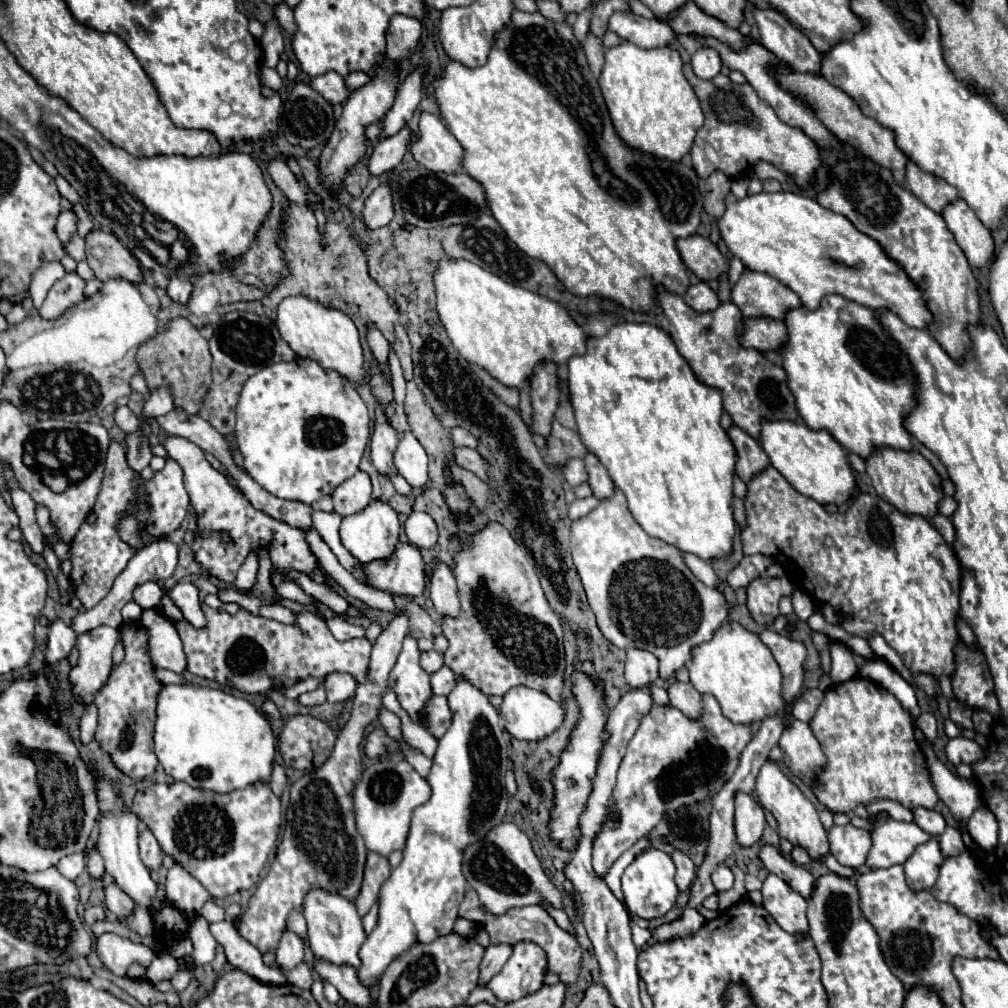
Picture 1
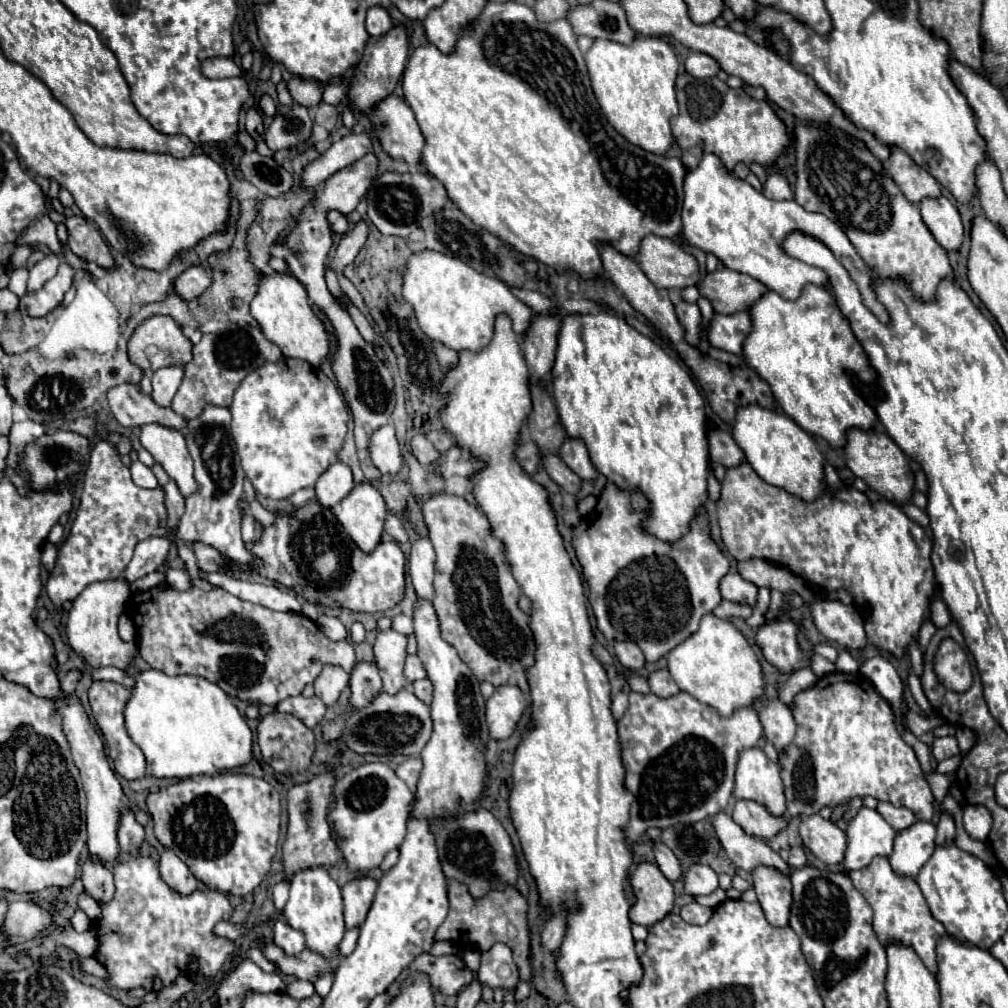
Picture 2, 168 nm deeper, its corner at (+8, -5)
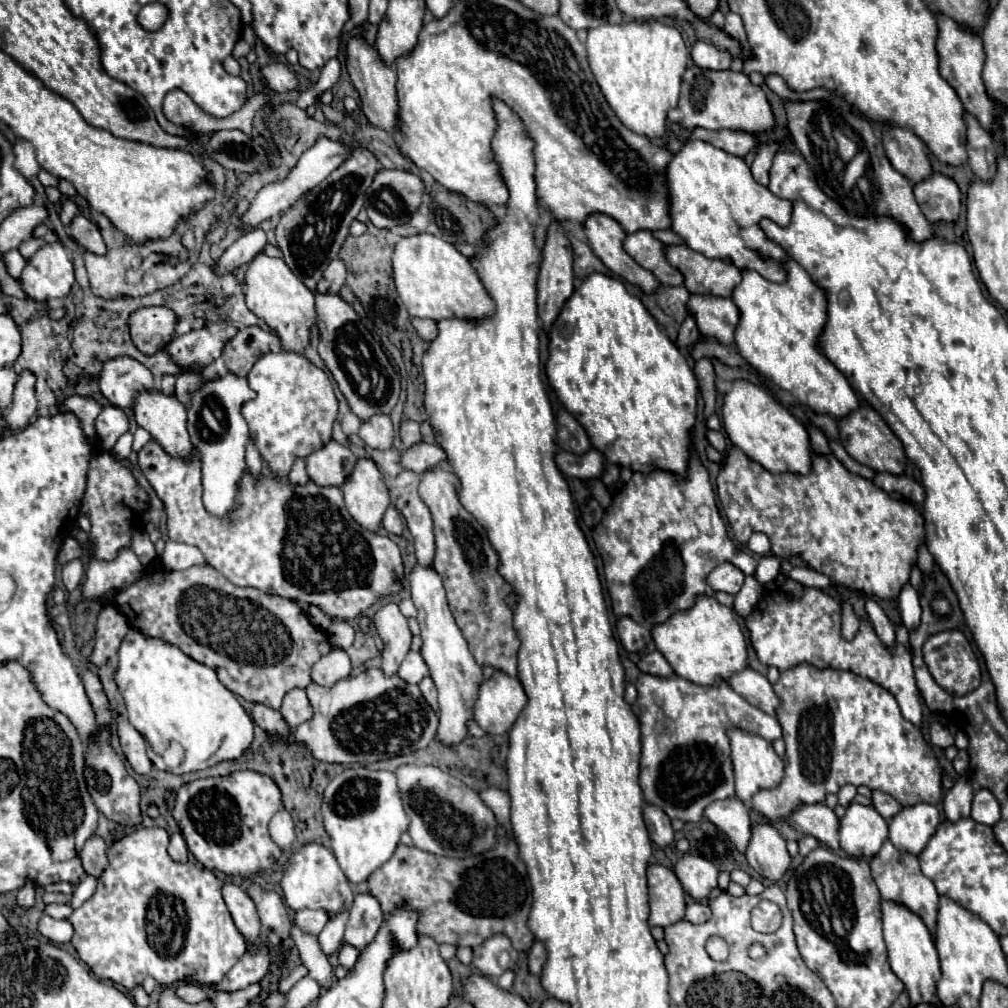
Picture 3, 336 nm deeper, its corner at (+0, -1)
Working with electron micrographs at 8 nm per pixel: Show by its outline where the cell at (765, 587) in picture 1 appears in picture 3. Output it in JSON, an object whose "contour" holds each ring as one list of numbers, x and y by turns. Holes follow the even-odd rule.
{"contour":[[724,561,722,565,714,567,714,569,708,573,706,583,708,583,710,589,716,591,716,593,718,593,718,591,726,591,726,593,730,593,730,595,736,595,736,593,740,591,742,583,744,583,744,573,742,573,738,567,734,567,732,563]]}

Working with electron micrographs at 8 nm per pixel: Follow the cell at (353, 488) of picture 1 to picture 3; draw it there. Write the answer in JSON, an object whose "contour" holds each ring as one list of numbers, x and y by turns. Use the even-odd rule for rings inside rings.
{"contour":[[330,439,326,441,326,445,306,455,304,463,306,463,306,473,314,483,322,487,332,487,332,485,342,487,342,483,346,481,348,473,354,467,354,453,348,447,340,445,338,441]]}

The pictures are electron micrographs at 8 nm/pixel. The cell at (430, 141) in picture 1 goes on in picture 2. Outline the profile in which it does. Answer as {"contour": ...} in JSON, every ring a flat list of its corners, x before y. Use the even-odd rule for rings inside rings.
{"contour":[[388,95,378,107,374,107,372,127,392,159,406,161,408,165,422,163,426,139,422,137,412,109,400,97]]}

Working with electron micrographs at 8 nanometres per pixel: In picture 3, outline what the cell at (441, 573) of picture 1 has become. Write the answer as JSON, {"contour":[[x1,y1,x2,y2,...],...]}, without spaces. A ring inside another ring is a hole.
{"contour":[[408,469,400,471,394,477,390,499,392,499,392,505,402,513,406,527,414,537,416,559,422,565,428,565,434,559,434,533,432,533,430,511,418,497,418,481,420,481,418,473]]}

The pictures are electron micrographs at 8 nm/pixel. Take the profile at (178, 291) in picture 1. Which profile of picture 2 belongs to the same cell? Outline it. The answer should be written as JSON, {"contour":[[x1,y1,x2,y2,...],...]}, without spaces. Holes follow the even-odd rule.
{"contour":[[188,267,174,283,174,291,178,297,182,297,184,301,192,301,198,295,204,293,204,289,210,285,210,277,208,271,204,267]]}

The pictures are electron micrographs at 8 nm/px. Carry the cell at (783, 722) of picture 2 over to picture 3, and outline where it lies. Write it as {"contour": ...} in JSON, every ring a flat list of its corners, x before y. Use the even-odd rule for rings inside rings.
{"contour":[[746,667,738,673,732,673,728,679,728,685,740,695,744,697,750,705,762,709,768,715,776,715,776,707,778,707,778,697,770,685,770,681,754,671,752,667]]}

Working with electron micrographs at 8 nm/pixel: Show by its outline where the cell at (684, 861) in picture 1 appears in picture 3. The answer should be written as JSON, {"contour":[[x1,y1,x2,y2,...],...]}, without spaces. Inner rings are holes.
{"contour":[[646,803,644,807,644,821,650,833,650,839,658,845,658,847,666,847,674,841,674,829,670,823,670,817,666,817,666,813,662,813,662,809,658,809,656,805]]}

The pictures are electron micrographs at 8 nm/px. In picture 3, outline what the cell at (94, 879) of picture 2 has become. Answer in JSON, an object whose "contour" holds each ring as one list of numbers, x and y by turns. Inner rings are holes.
{"contour":[[92,835,92,837,86,841,86,845,84,845,82,851,80,851,80,859,82,859,82,867,84,867,84,871,86,871,88,875,98,877,98,875,106,869,106,865,108,865,106,849,108,849,108,845,104,843,102,837]]}

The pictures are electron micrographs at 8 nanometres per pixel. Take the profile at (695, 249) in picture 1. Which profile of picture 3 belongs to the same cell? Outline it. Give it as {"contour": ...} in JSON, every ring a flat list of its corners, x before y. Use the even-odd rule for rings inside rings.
{"contour":[[636,231,626,235,624,251,644,269,654,273,662,285,682,285,678,271,666,261,664,245,650,231]]}

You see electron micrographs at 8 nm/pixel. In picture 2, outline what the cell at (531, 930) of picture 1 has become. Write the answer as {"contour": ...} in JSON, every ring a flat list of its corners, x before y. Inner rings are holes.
{"contour":[[448,879,448,899,450,899,450,913,446,921,440,925,440,929,436,931,436,941,448,939,454,945,462,947,462,939,464,939,464,943,480,951,490,949,494,943,506,943,514,951,514,961,520,969,520,979,530,983,532,965,530,965,528,901,516,889,506,889,504,893,490,891,482,899,472,899,468,893,468,887,454,879]]}

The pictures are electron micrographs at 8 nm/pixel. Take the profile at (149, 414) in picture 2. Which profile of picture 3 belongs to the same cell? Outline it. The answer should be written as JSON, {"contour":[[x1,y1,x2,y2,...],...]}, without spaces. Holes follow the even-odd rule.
{"contour":[[116,357,102,365,98,377,98,389,102,395,120,409,130,409,136,393,154,389,150,371,132,357]]}

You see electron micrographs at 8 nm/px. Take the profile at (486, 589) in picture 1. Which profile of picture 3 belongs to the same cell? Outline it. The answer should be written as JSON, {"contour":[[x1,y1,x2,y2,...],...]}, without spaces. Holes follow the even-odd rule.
{"contour":[[432,467,422,473,418,485,420,499,428,505,434,521,436,555,434,569,444,579,450,611,468,641,468,647,478,665,490,665,516,677,516,653,520,639,512,625,512,609,504,603,504,597,512,587,498,573,498,555,494,553,486,531,458,501,458,477,446,467]]}

